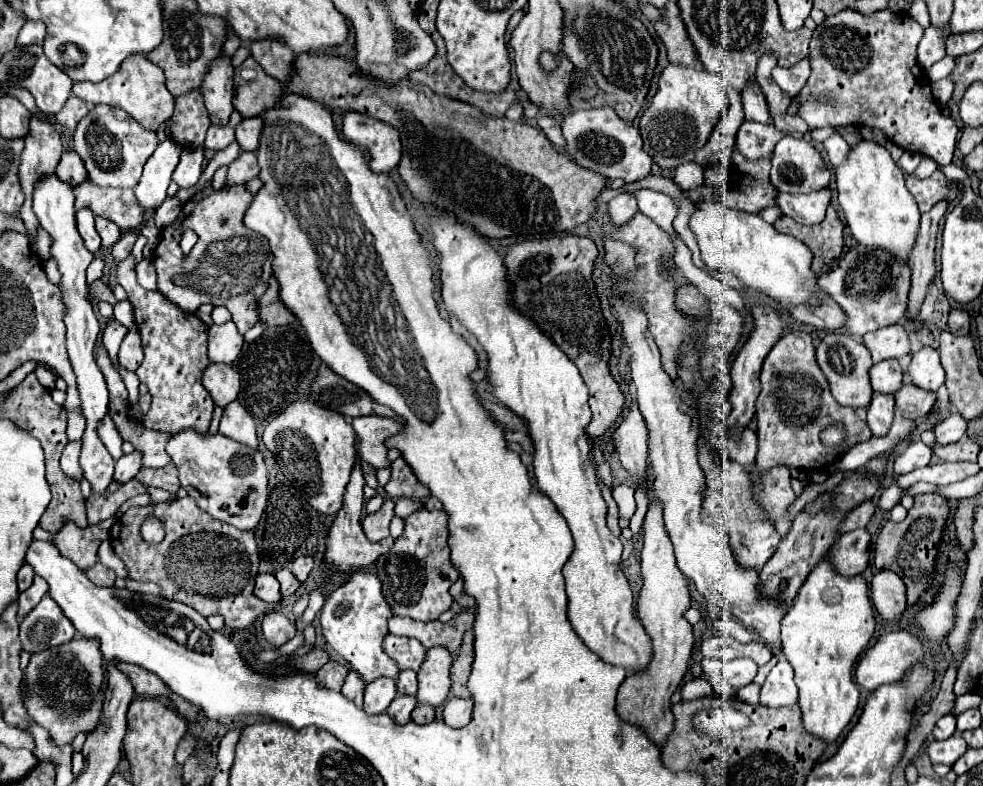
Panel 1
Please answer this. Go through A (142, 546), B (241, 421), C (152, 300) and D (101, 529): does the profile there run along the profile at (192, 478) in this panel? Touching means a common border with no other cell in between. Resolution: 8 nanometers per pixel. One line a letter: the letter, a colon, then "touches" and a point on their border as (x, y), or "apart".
A: touches (216, 517)
B: touches (237, 440)
C: touches (192, 428)
D: apart

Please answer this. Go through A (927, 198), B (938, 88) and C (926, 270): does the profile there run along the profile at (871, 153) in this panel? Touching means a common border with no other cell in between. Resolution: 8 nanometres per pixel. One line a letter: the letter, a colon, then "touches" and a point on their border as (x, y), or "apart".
A: touches (912, 195)
B: apart
C: touches (916, 238)

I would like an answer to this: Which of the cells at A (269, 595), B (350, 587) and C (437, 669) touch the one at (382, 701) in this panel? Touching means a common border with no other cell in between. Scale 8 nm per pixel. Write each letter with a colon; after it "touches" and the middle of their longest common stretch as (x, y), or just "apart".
A: apart
B: touches (381, 676)
C: apart

